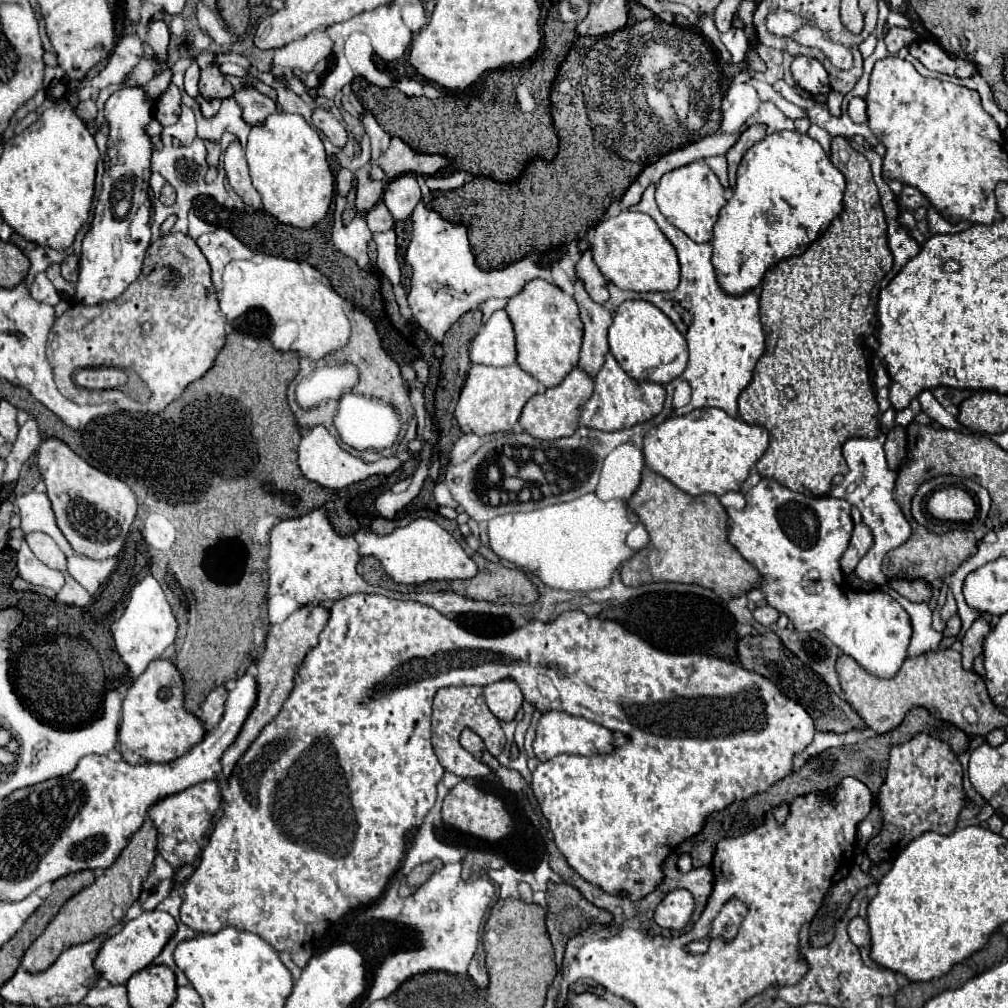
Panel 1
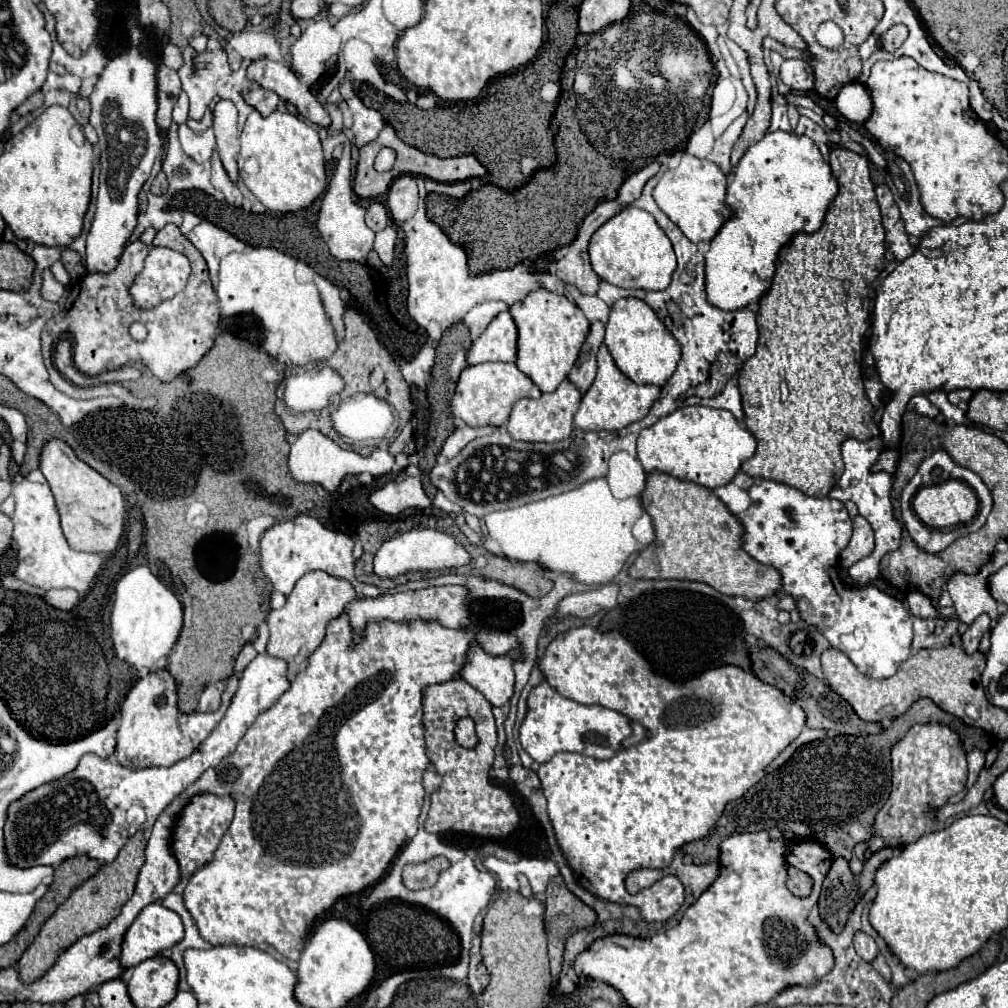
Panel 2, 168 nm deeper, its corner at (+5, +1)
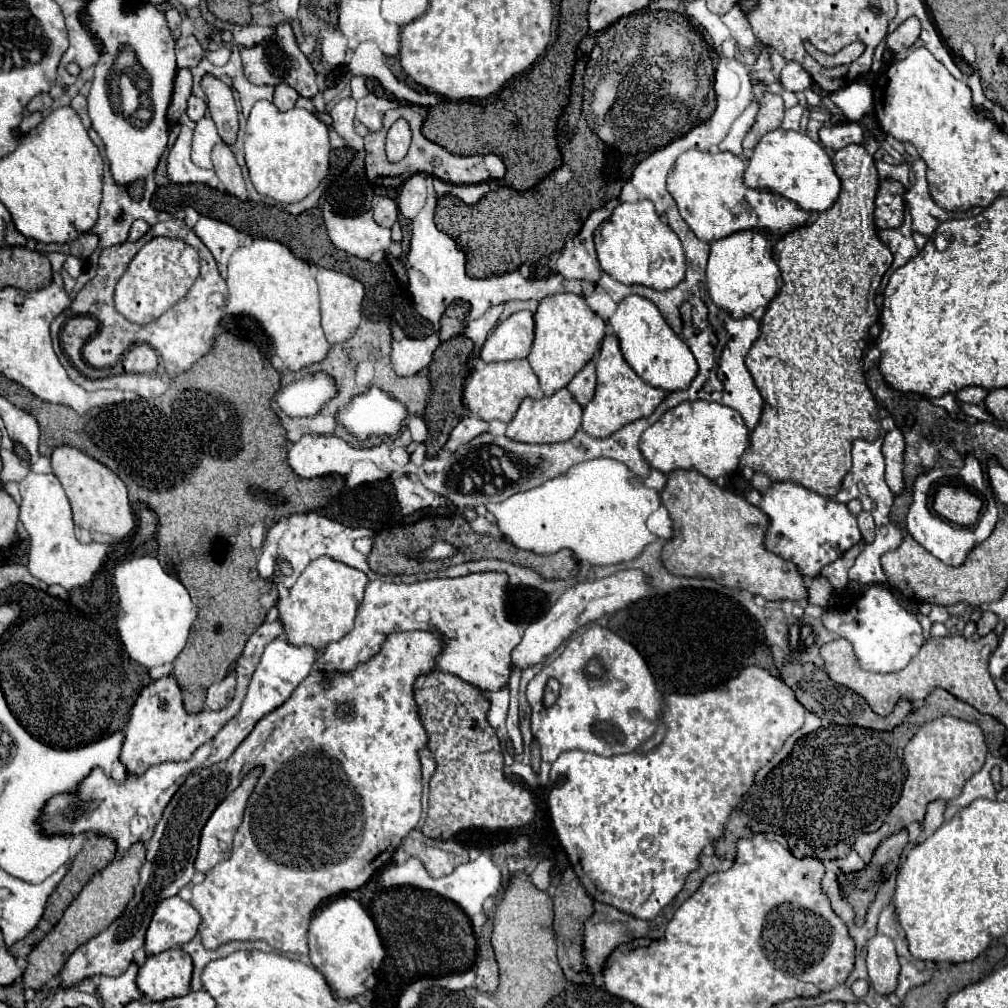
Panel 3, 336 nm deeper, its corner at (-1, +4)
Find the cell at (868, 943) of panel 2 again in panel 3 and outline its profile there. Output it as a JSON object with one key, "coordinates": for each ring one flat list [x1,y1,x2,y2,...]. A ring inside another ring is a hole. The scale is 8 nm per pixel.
{"coordinates":[[876,935,874,939,870,939,866,963,876,993,880,995,894,993,900,975,900,963,894,949,894,941,884,935]]}

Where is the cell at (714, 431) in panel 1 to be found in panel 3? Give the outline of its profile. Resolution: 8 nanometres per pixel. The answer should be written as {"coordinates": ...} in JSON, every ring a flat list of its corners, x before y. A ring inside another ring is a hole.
{"coordinates":[[684,401,668,409,654,425,650,425,640,437,640,451,652,469,664,475,686,469,698,471,704,477,716,481,722,475,730,475,738,467,738,459,750,445,750,433,738,415,738,411,714,403,714,401]]}

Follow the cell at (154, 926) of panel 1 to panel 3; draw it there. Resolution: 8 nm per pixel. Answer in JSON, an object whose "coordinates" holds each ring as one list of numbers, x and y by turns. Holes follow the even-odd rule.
{"coordinates":[[178,895,164,899,156,907,146,931,148,955,156,955,192,941,198,933,200,921,200,913,188,901,182,901]]}

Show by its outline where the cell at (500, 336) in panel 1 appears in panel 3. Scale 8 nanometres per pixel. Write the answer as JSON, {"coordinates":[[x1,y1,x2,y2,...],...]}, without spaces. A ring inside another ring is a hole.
{"coordinates":[[518,311,502,321,486,339,480,359,484,363,492,361,512,361,524,359,530,353,534,341,534,315,530,311]]}

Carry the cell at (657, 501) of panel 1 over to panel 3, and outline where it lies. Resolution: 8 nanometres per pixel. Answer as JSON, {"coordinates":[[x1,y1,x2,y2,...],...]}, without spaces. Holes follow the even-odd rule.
{"coordinates":[[672,471,660,495,674,521,674,537,662,549,662,561,670,573,714,579,726,583,726,587,762,595,766,601,808,599,798,567,766,549,764,537,770,519,760,507,748,503,735,491,718,487,698,471]]}

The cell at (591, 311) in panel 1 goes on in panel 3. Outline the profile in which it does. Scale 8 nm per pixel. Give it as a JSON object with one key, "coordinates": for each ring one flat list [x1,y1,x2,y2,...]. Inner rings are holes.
{"coordinates":[[590,361,586,363,586,367,570,381,568,391,572,393,572,397,580,403,580,407,586,407,588,401,592,399,596,389,596,363]]}

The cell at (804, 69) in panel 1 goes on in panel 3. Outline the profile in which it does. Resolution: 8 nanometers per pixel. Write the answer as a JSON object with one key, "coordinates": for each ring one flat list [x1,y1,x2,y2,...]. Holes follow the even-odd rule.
{"coordinates":[[786,63,786,67,780,73,780,85,786,91,798,93,798,91,804,91,806,87,810,87,812,85,812,79,804,71,802,65,798,65,798,63]]}

